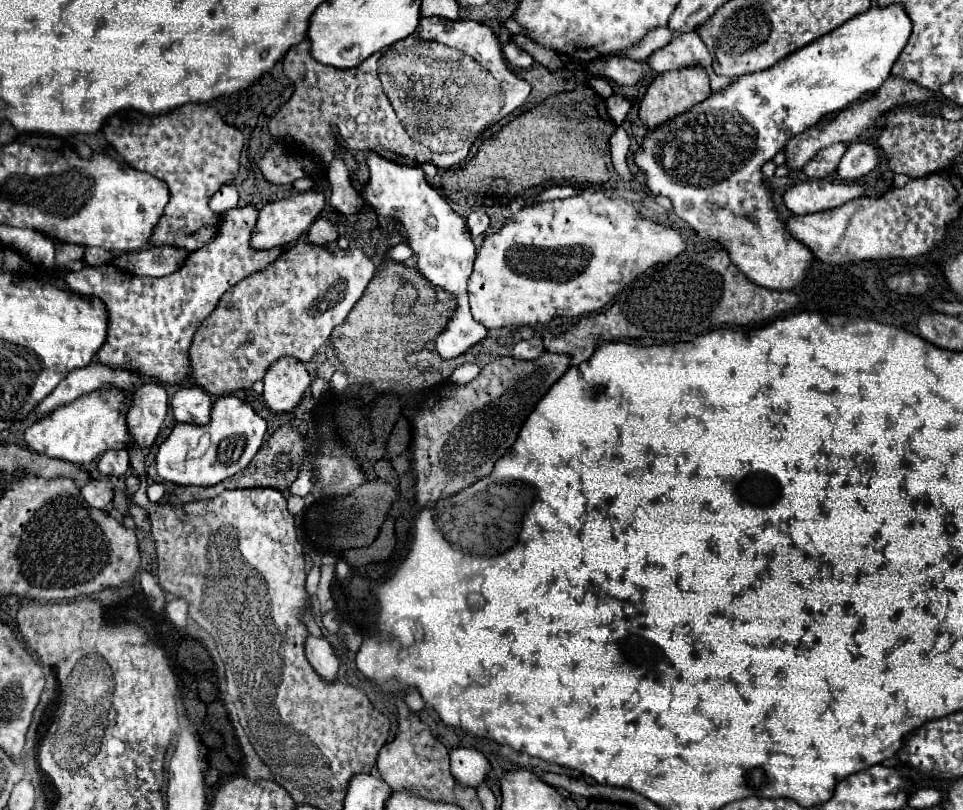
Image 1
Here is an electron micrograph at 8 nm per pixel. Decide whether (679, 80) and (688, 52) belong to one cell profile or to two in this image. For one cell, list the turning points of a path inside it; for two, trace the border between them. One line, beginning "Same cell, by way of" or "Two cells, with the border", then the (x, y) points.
Two cells, with the border (659, 74), (700, 66), (708, 74), (713, 94)

